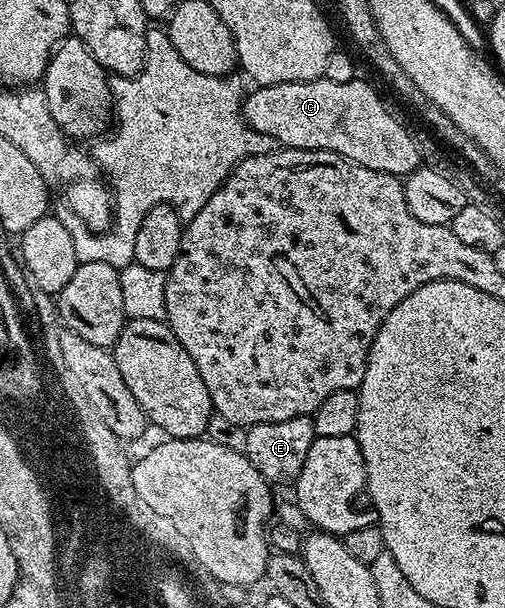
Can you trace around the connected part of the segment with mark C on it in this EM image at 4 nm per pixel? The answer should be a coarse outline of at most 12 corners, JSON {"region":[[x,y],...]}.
{"region":[[364,78],[263,84],[244,118],[278,145],[404,178],[421,148]]}

